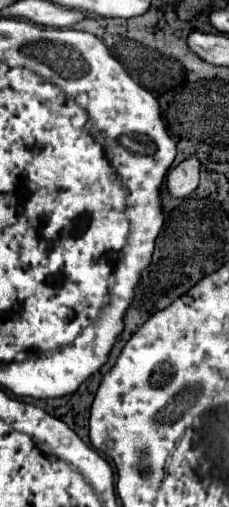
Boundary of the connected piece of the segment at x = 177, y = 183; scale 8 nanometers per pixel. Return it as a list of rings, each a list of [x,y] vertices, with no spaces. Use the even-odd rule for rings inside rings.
[[[190,156],[182,164],[172,168],[166,176],[168,196],[170,198],[184,198],[184,196],[192,194],[194,188],[198,186],[198,172],[200,172],[200,164],[198,164],[196,156]]]

